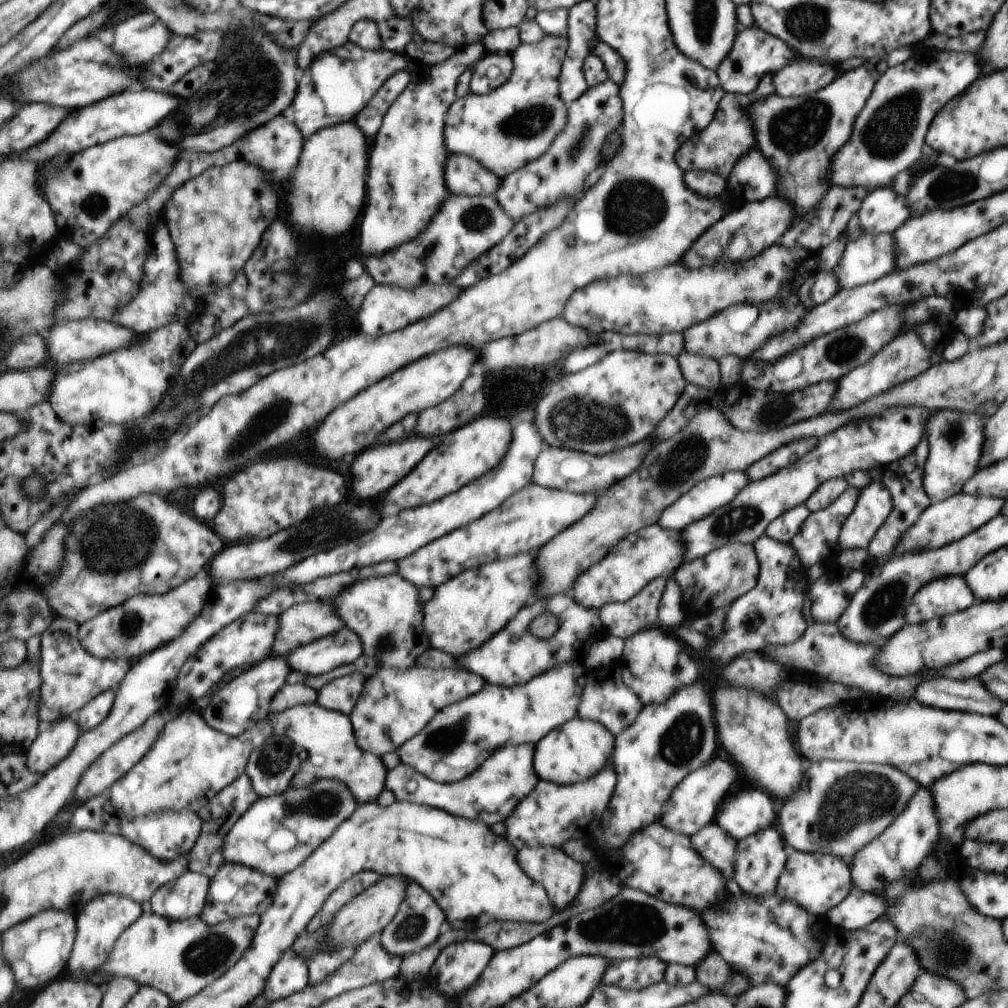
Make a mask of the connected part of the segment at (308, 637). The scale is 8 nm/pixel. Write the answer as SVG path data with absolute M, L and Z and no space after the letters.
M317 600L293 606L278 617L278 637L273 654L289 656L301 646L335 634L344 625L329 601Z

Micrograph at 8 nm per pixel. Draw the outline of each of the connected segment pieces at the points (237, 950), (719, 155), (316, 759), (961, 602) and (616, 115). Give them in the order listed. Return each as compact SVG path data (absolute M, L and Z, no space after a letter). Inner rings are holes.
M147 908L142 918L118 939L107 962L99 968L99 975L108 981L117 977L133 978L142 986L150 985L165 992L173 1004L179 1005L214 985L245 956L254 945L259 922L259 915L248 915L209 926L201 917L173 921Z
M771 73L763 74L755 90L747 94L724 92L718 103L718 110L714 114L714 120L703 130L699 130L689 140L683 142L674 154L675 164L685 173L689 170L711 170L727 179L735 164L743 154L756 149L757 132L754 131L753 123L747 118L747 108L765 98L775 95L774 84L771 82Z
M316 703L299 704L283 712L273 712L267 720L275 726L276 735L288 737L299 749L302 766L299 773L295 774L291 786L307 788L319 780L335 780L351 790L359 806L376 803L381 792L386 790L388 770L378 755L367 753L357 746L350 716Z
M939 576L919 589L905 606L906 624L944 619L974 604L975 596L967 587L965 576Z
M608 79L588 87L579 98L567 106L565 129L554 138L550 148L541 157L506 176L495 194L503 210L506 210L516 223L527 218L527 214L542 213L543 210L558 205L562 198L575 194L578 197L582 194L588 184L589 172L593 172L597 166L597 154L601 160L603 146L610 134L615 132L619 122L622 122L622 99L617 96L617 86Z

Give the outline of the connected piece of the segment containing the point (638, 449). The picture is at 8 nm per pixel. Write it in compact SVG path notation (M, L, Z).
M650 437L645 441L639 441L633 446L627 446L623 450L614 450L603 455L592 455L583 451L574 451L564 448L552 447L543 444L543 449L539 452L537 460L533 462L532 480L536 485L545 486L548 489L559 489L571 493L595 493L598 494L609 488L614 482L621 481L629 476L645 460L645 456L650 452Z

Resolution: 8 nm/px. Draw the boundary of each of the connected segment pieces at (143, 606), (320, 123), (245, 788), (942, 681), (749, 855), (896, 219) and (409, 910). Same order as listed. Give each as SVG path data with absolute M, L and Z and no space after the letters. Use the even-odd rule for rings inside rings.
M206 568L182 586L165 594L137 594L123 602L123 605L105 610L83 622L78 630L78 638L90 654L100 658L129 658L133 661L142 658L159 649L159 646L175 641L179 634L189 628L189 624L203 612L214 583Z
M310 67L300 75L297 98L293 100L293 121L299 126L299 130L303 130L307 139L323 128L345 122L345 118L341 116L331 118L327 114L321 96L315 92L315 82L311 78Z
M248 773L241 774L233 784L221 790L210 802L207 809L210 811L210 820L204 822L202 835L195 844L194 850L190 853L190 871L205 874L212 880L219 870L227 864L223 854L223 846L226 845L226 837L231 828L243 817L259 800L261 796L255 791L253 780Z
M939 677L939 678L925 678L921 681L913 691L913 700L921 703L923 706L937 708L945 711L959 711L967 713L975 713L987 716L996 716L1002 710L1004 703L1001 699L991 695L986 687L982 685L981 680L977 677L961 680L955 680Z
M769 826L767 829L759 830L759 833L751 834L750 837L737 840L737 856L734 858L732 878L741 891L754 896L767 897L767 894L774 894L777 889L778 879L785 865L785 852L783 852L781 838Z
M875 188L873 191L869 191L861 202L860 208L857 210L857 218L862 234L889 234L910 218L909 208L905 204L905 195L895 194L891 188Z
M408 880L408 883L410 885L407 886L406 901L403 902L394 922L391 922L382 933L383 946L391 950L391 954L401 954L401 956L419 953L431 944L435 944L447 926L446 912L439 906L438 900L417 882Z

